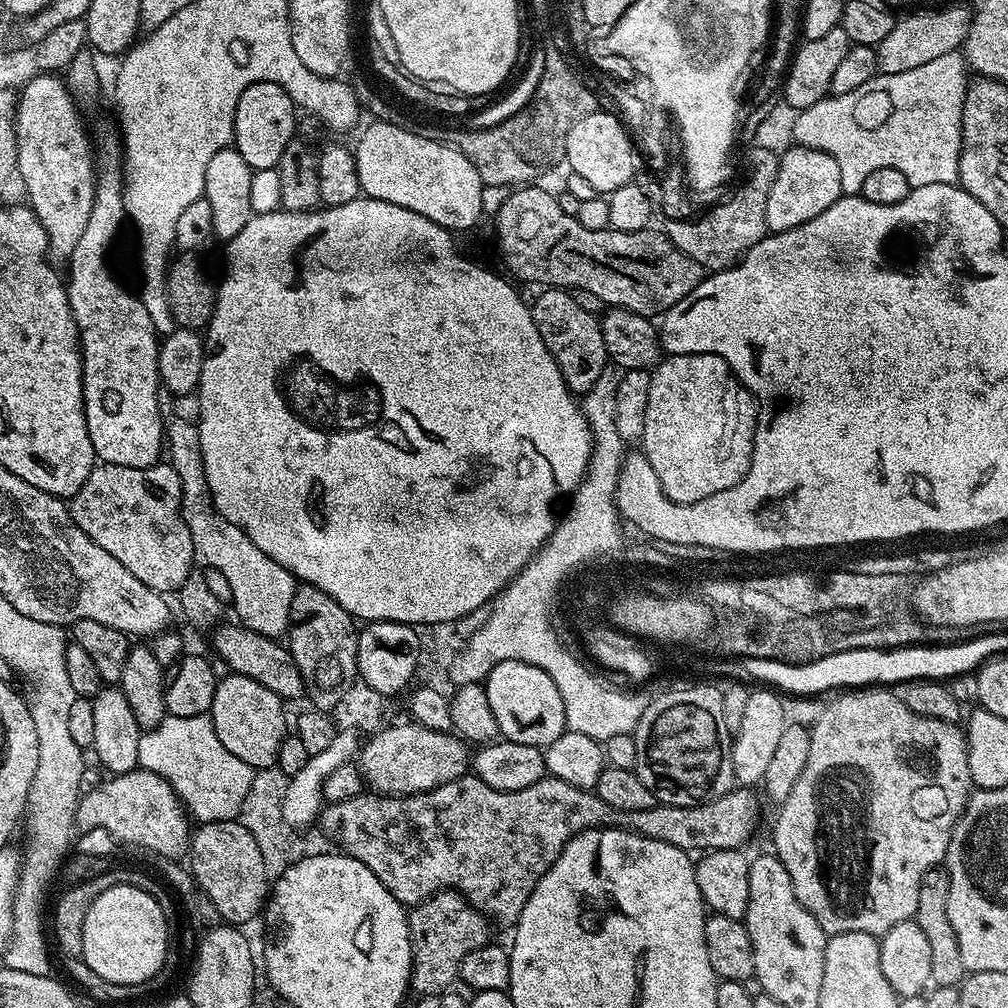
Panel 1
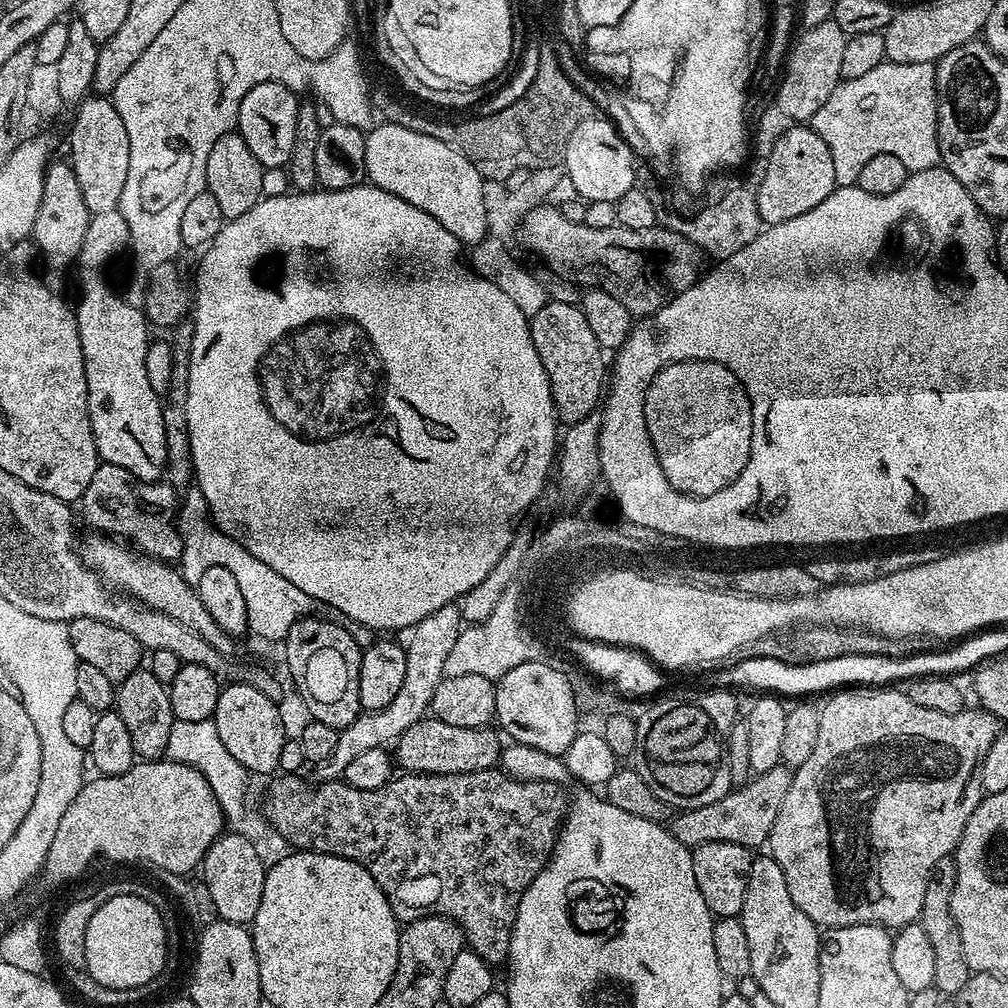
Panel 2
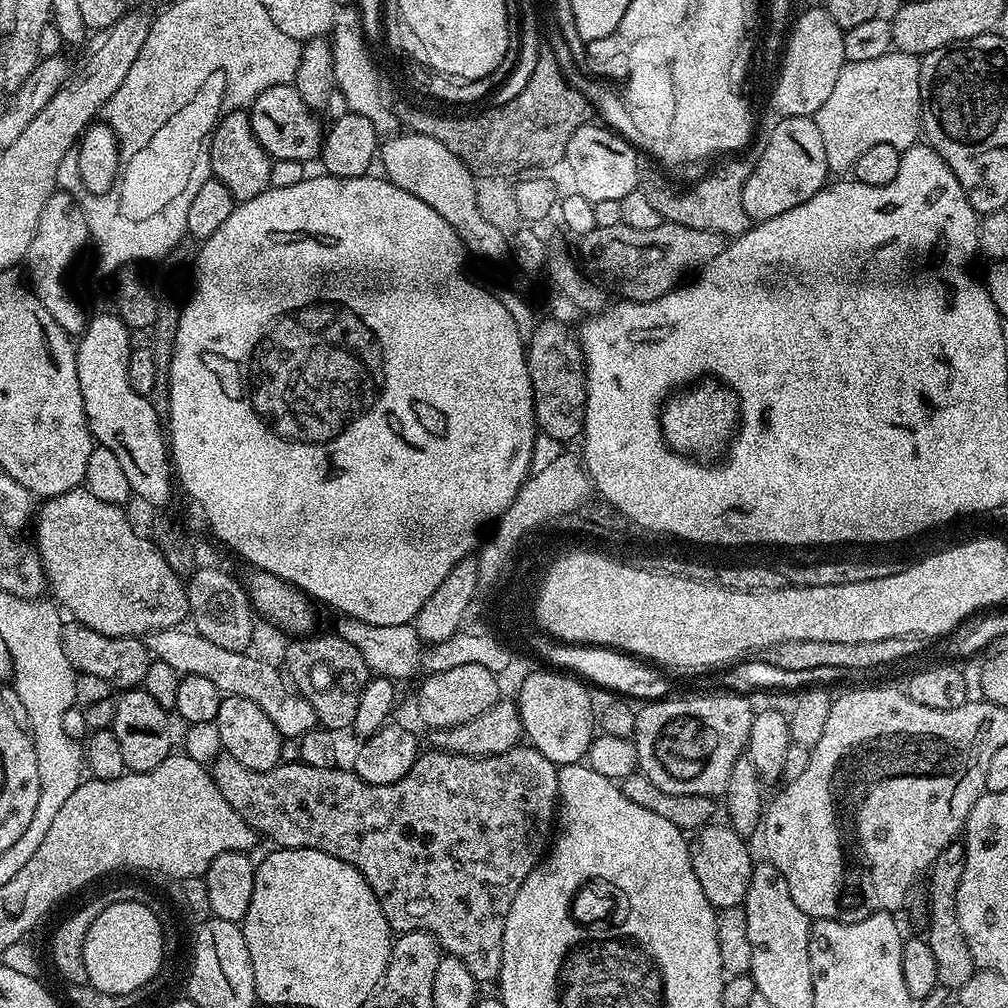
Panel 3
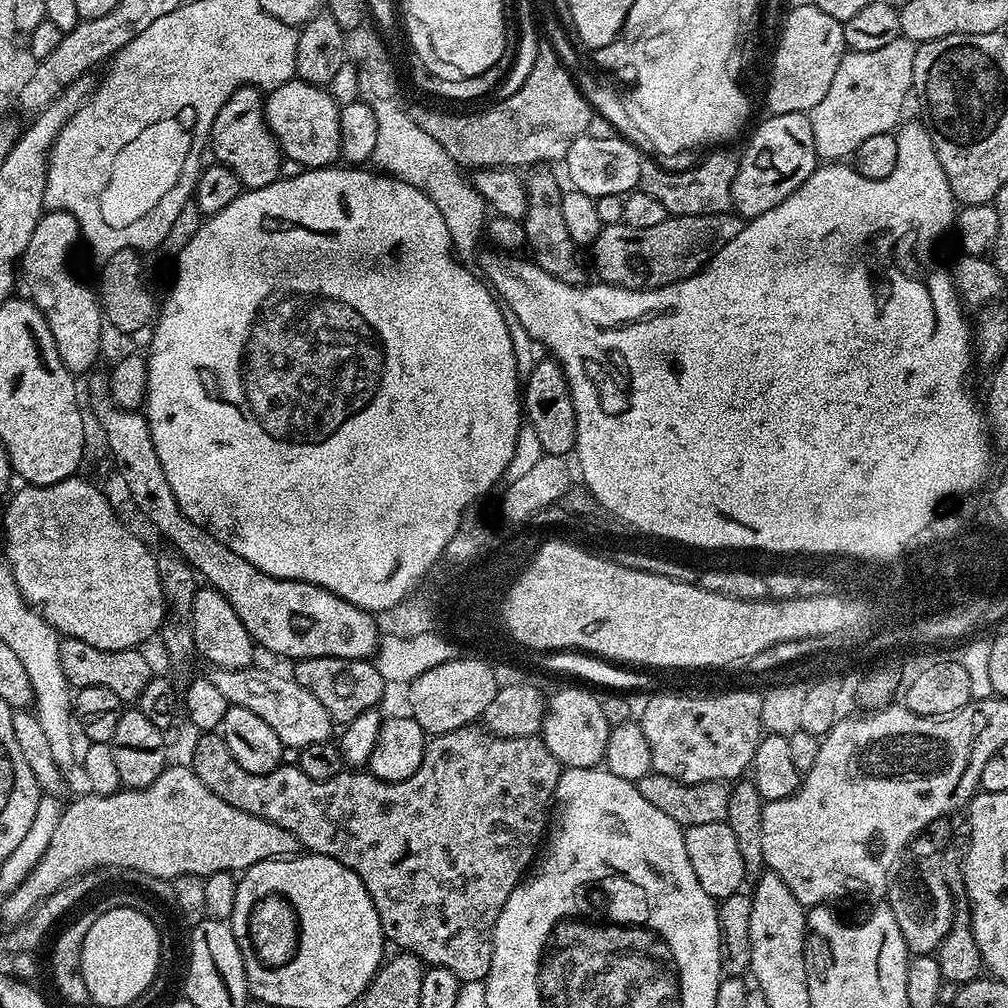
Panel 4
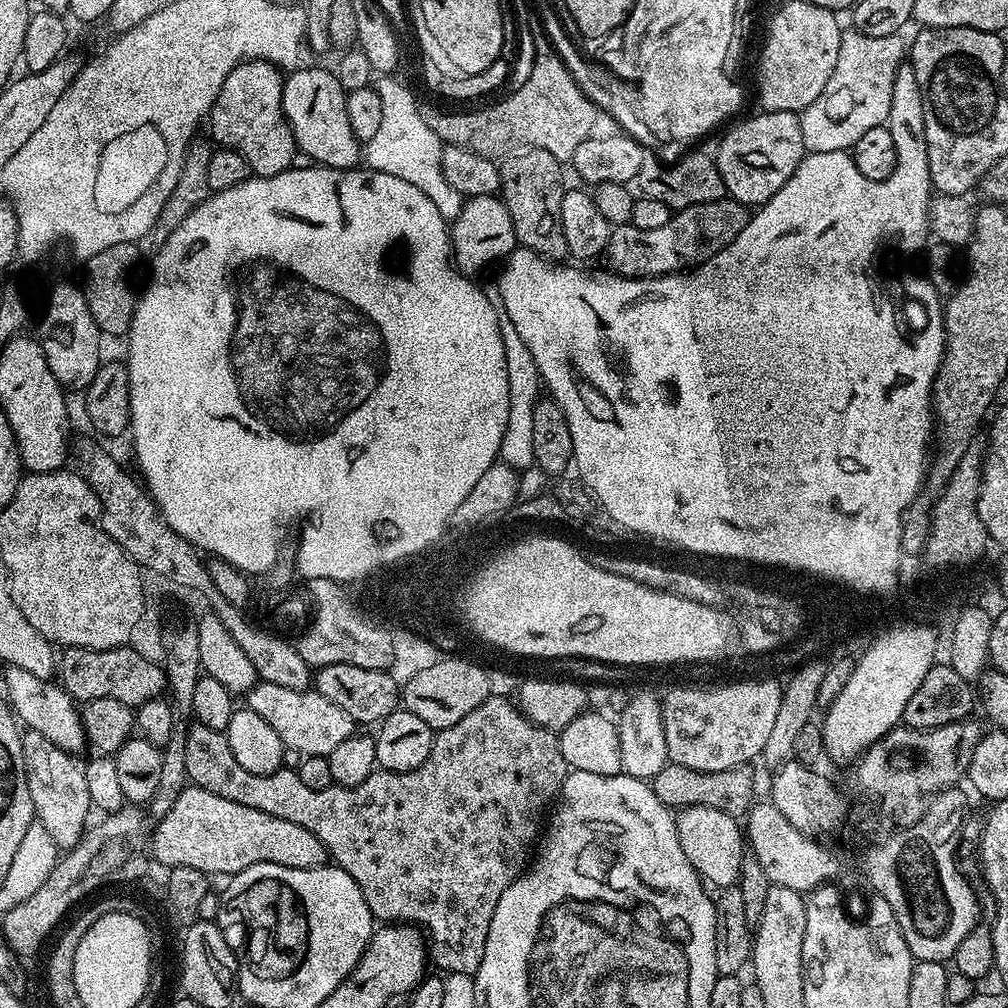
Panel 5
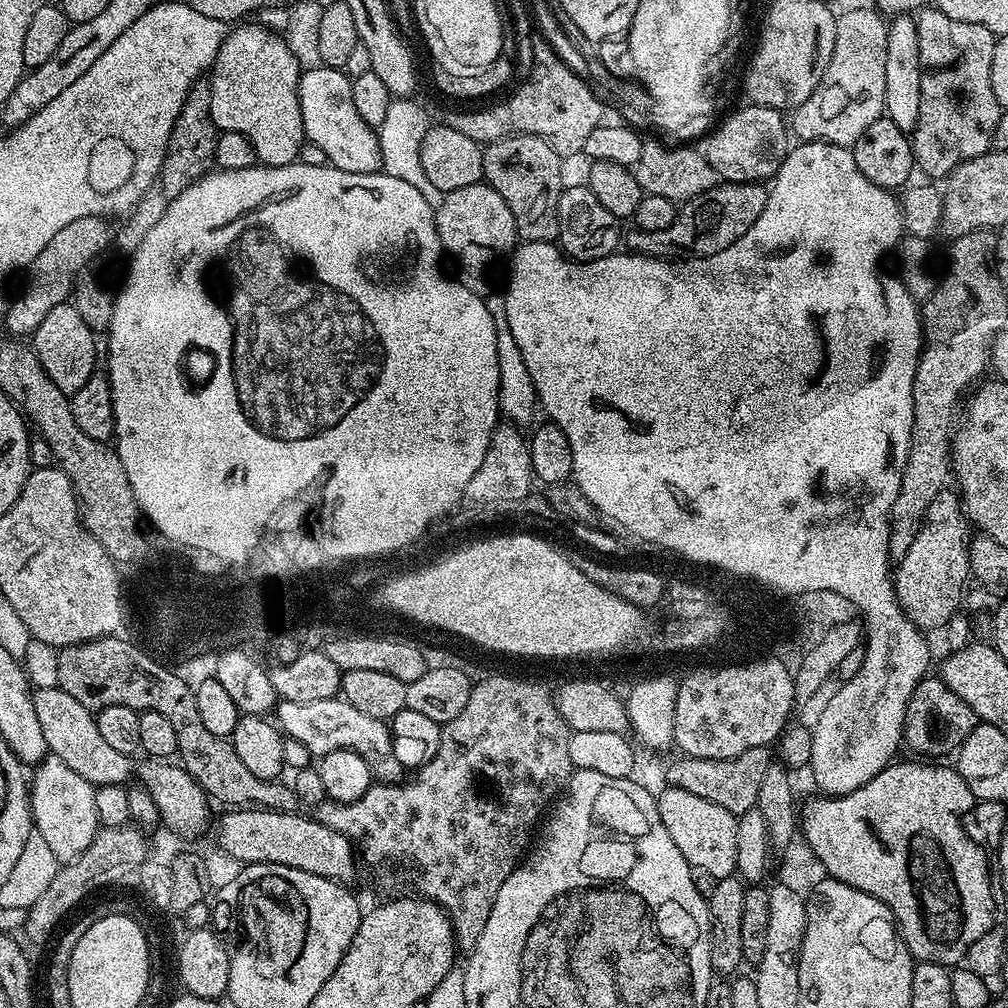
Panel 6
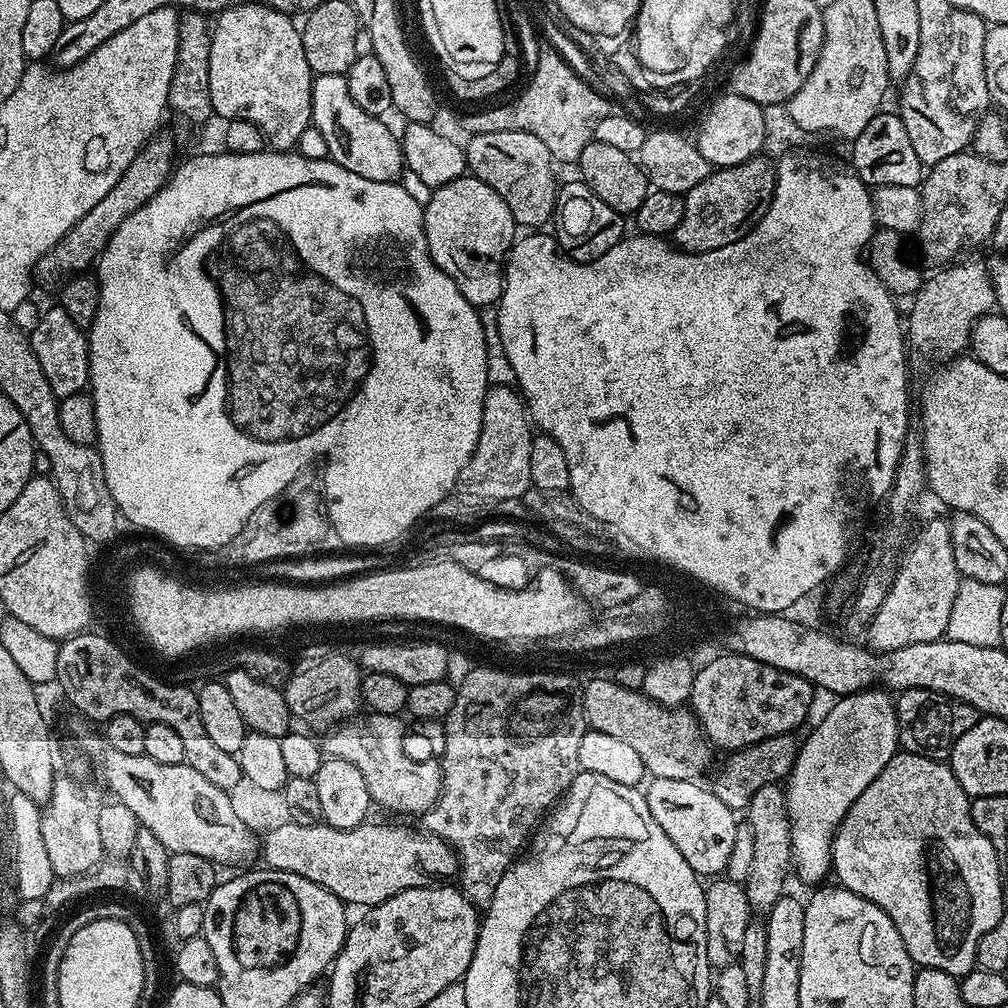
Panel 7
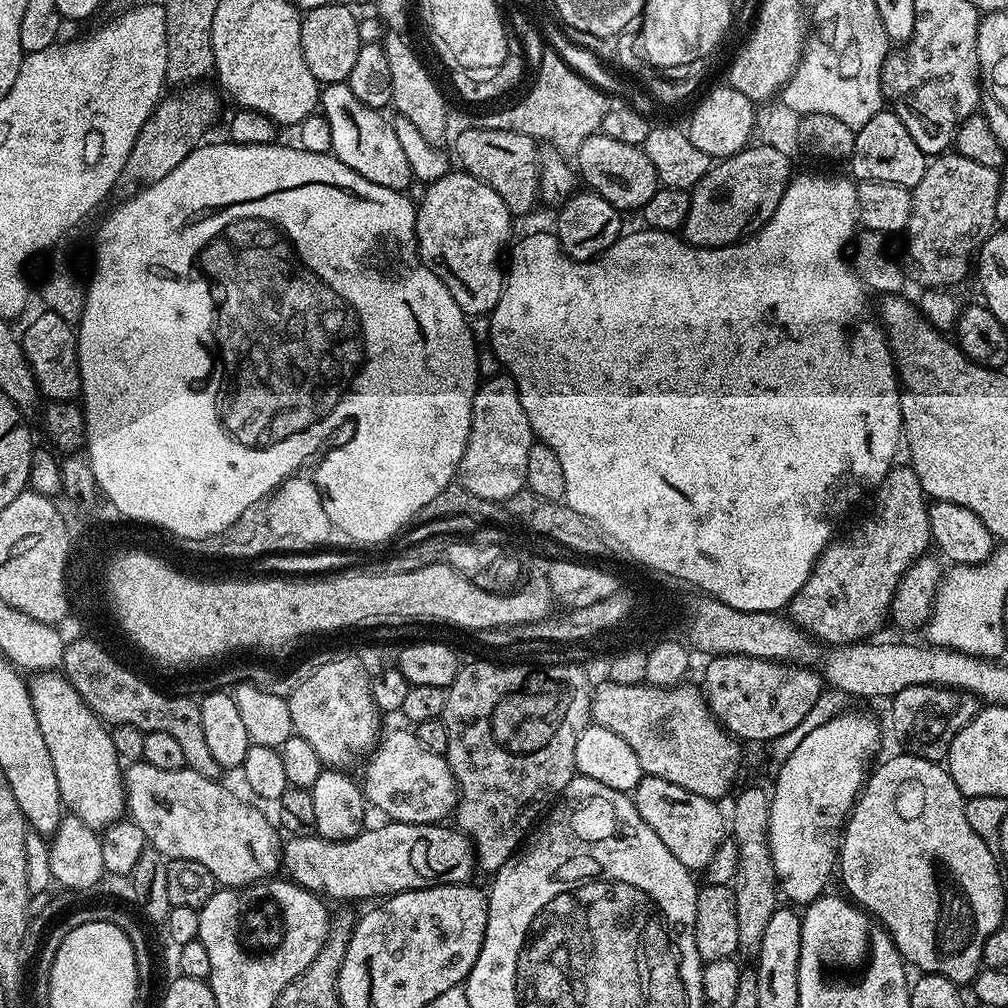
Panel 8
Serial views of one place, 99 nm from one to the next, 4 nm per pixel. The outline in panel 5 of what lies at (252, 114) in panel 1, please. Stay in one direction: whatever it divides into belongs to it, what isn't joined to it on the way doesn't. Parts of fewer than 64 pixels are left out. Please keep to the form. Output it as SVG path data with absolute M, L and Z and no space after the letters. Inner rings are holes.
M297 67L287 73L282 90L282 110L299 151L325 168L354 168L362 160L362 144L350 130L346 118L346 93L335 71L324 68Z

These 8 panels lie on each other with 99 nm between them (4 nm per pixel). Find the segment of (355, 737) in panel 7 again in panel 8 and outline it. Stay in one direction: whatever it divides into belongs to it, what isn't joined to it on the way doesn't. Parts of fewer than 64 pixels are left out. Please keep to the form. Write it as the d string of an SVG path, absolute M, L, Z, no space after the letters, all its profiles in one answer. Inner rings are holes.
M412 730L396 732L386 740L375 753L376 761L362 784L367 803L385 812L389 821L398 824L438 824L447 821L456 803L460 804L462 800L456 774L447 759L434 750L426 750Z

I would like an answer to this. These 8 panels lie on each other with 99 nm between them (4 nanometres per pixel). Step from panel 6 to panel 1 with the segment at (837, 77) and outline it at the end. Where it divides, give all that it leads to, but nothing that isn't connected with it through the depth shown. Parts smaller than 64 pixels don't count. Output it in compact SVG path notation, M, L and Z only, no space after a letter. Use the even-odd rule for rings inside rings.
M960 50L942 54L942 58L926 62L926 66L902 70L902 74L880 72L850 94L829 94L814 102L814 106L799 109L794 121L793 138L799 147L822 150L830 154L834 162L838 162L842 193L845 196L860 195L862 182L866 182L866 177L872 171L882 170L882 166L890 166L890 170L899 170L906 174L906 182L910 182L913 188L954 184L960 178L962 106L969 83L964 53Z

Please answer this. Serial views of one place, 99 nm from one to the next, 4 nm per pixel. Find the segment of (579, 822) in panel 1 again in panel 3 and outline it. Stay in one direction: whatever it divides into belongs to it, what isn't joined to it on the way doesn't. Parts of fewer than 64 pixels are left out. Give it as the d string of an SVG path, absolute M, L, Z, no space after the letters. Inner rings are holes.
M517 746L500 756L463 756L453 752L441 752L439 750L421 751L420 757L414 762L410 774L390 786L374 786L370 782L362 782L355 772L347 767L315 768L302 763L282 764L275 768L259 772L242 766L234 757L221 754L212 761L210 771L214 786L234 806L234 810L249 826L255 828L261 837L269 836L273 845L282 848L309 848L330 854L350 866L354 866L366 878L370 890L378 898L382 906L382 914L386 914L386 922L393 933L401 932L429 932L435 936L441 949L449 956L462 958L470 974L481 984L499 981L502 970L502 934L506 930L506 914L510 914L510 902L514 902L514 894L522 886L522 882L535 870L546 852L546 845L554 832L554 817L558 812L558 784L560 778L557 765L550 762L536 748L531 746Z

